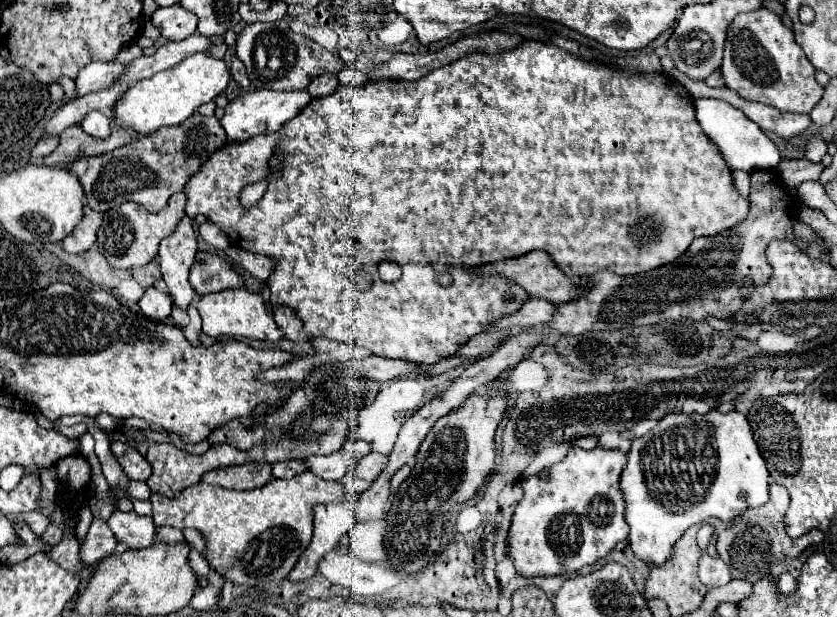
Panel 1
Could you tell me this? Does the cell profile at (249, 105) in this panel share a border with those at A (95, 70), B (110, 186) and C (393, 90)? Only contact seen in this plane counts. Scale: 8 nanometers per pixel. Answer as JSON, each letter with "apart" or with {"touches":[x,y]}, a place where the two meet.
{"A":"apart","B":{"touches":[224,130]},"C":{"touches":[275,130]}}

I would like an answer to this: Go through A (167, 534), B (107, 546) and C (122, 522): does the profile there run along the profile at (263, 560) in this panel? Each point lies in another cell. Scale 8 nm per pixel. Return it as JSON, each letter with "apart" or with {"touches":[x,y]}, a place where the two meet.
{"A":{"touches":[170,526]},"B":"apart","C":{"touches":[153,521]}}

